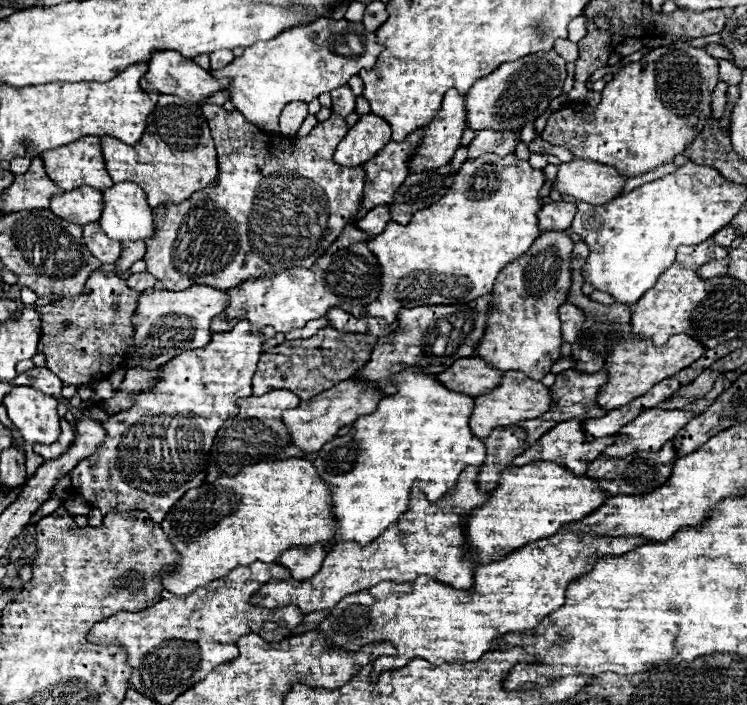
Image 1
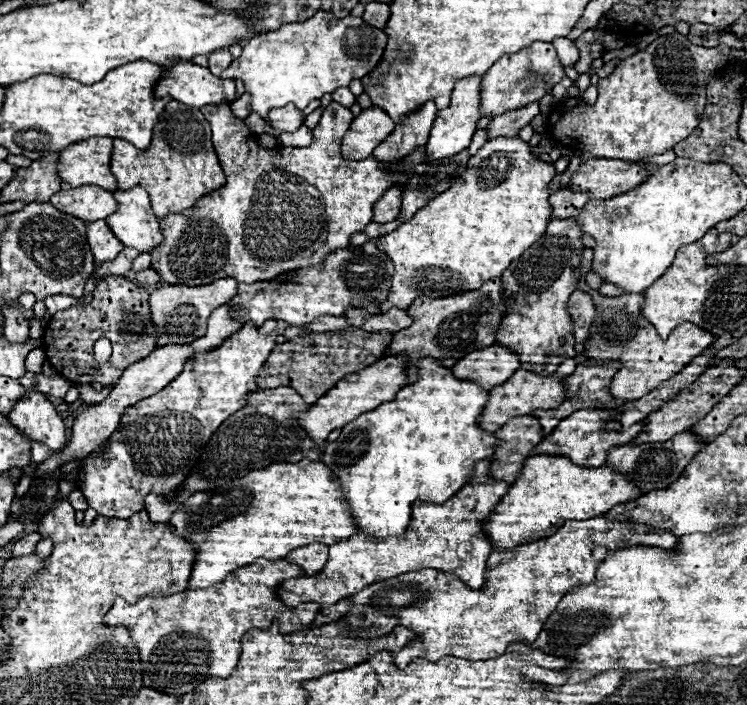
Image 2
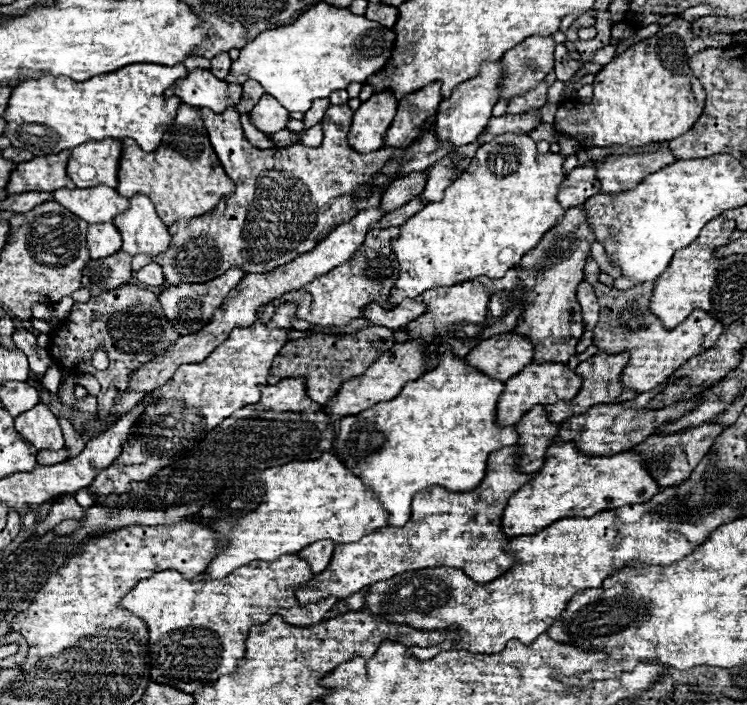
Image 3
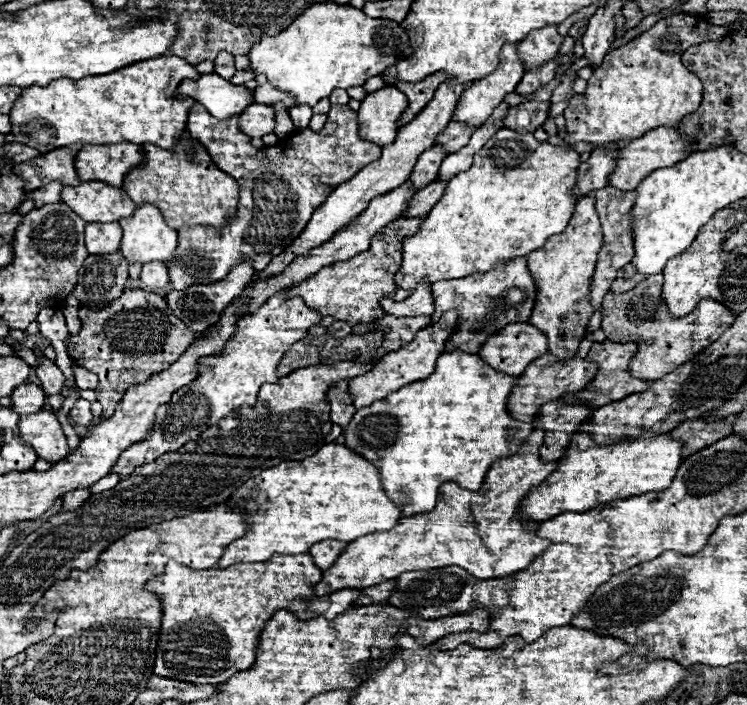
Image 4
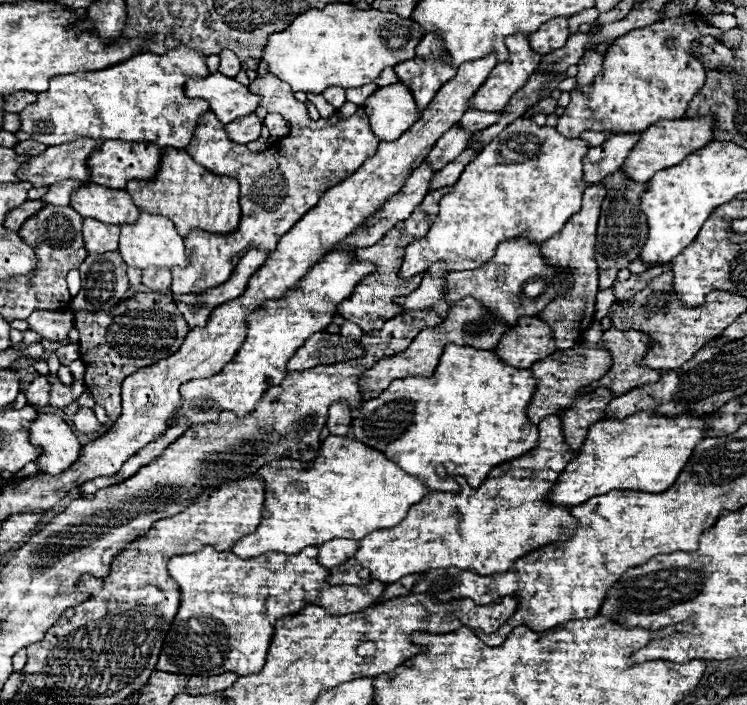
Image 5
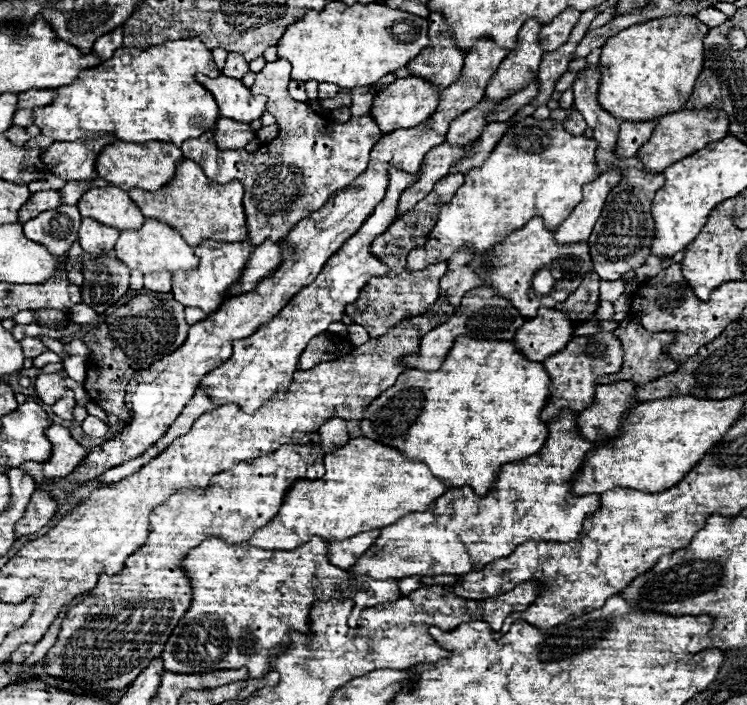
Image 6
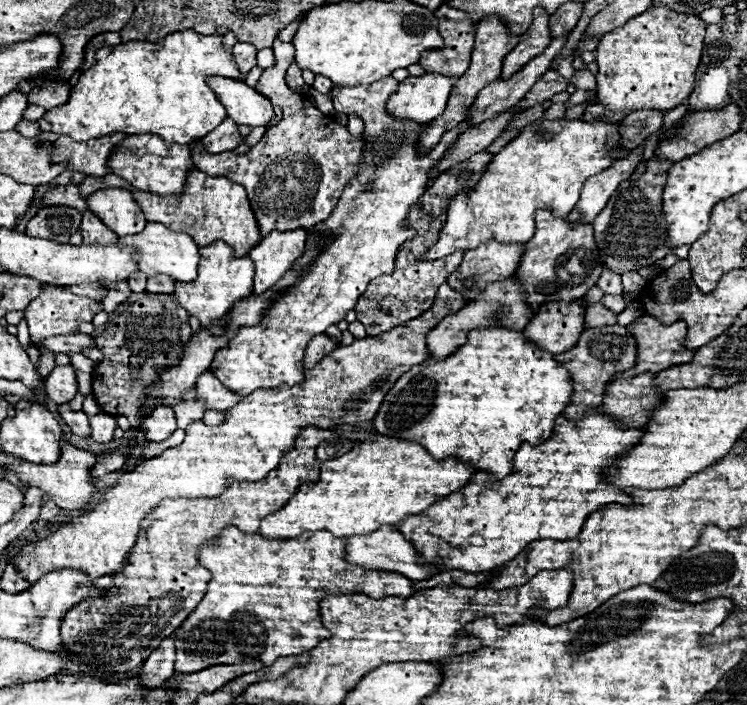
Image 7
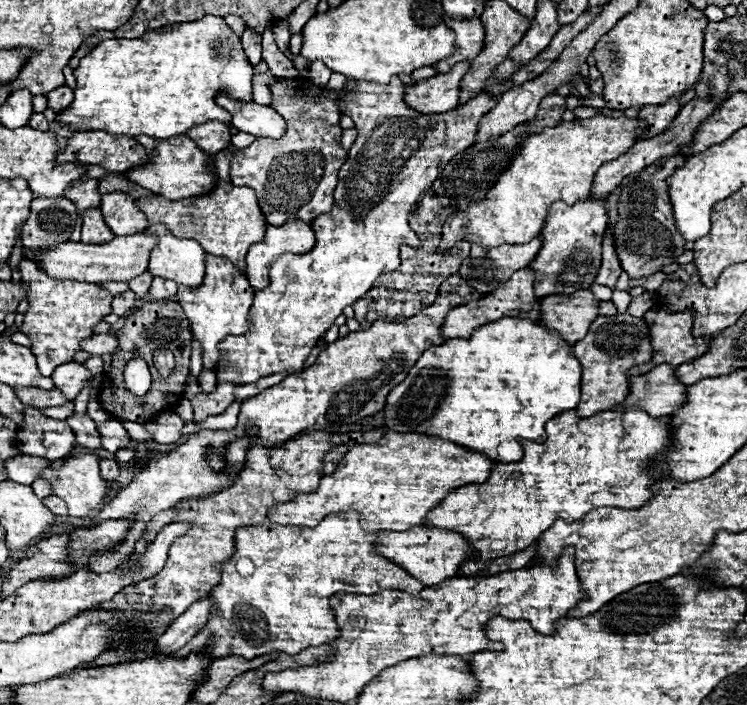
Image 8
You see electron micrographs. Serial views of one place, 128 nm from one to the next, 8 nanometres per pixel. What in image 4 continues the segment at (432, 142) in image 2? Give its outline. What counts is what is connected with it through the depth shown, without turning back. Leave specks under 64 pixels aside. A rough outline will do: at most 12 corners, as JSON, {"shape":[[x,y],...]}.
{"shape":[[504,44],[498,68],[460,96],[452,122],[482,126],[514,92],[524,66]]}

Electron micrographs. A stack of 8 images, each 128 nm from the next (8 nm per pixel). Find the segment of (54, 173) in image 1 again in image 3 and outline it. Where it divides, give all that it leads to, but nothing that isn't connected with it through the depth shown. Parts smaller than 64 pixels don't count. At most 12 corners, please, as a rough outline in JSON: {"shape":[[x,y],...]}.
{"shape":[[119,140],[70,150],[68,176],[78,188],[116,188]]}

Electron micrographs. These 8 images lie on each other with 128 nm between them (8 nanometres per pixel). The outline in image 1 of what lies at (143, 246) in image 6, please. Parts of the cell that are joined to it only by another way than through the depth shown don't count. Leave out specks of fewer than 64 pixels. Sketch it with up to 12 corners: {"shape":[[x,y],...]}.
{"shape":[[142,188],[102,190],[98,224],[112,240],[148,240],[152,214]]}

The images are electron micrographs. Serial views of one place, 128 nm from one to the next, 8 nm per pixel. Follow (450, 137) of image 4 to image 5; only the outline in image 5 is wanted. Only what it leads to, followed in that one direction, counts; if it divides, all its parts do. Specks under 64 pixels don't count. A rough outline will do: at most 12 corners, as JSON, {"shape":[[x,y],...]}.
{"shape":[[466,110],[458,126],[470,132],[494,124],[500,112]]}

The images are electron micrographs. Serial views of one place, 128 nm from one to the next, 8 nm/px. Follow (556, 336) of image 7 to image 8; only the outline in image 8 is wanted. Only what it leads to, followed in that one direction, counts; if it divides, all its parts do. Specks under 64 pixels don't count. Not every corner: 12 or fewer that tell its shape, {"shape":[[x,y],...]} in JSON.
{"shape":[[590,290],[542,298],[540,324],[574,346],[598,316]]}

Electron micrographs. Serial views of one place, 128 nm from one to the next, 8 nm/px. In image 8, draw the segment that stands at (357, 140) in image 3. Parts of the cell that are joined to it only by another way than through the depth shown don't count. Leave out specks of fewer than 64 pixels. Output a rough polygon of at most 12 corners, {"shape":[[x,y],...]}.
{"shape":[[470,62],[406,86],[404,102],[422,114],[458,106]]}

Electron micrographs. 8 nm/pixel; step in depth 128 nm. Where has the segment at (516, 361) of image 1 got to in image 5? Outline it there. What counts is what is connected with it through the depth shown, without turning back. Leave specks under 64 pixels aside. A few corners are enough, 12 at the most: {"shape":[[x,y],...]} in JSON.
{"shape":[[586,188],[582,210],[540,244],[570,288],[538,318],[558,350],[574,348],[594,322],[594,260],[606,188]]}

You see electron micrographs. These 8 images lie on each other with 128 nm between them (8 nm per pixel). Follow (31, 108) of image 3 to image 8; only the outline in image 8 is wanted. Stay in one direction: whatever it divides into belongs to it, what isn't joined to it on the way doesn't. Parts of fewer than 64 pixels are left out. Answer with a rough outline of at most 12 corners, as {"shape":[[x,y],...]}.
{"shape":[[218,16],[104,40],[80,60],[72,132],[172,138],[252,100]]}

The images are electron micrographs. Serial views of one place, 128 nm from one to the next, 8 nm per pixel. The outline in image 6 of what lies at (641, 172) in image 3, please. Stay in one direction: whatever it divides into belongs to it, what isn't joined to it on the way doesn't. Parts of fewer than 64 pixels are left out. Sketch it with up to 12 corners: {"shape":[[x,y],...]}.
{"shape":[[722,110],[654,120],[636,158],[650,174],[728,136]]}

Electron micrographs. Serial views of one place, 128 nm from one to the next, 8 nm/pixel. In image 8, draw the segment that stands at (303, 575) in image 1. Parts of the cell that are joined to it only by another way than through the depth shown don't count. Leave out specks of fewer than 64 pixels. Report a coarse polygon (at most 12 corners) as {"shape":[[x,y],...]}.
{"shape":[[418,526],[376,534],[376,554],[424,586],[456,576],[470,546]]}

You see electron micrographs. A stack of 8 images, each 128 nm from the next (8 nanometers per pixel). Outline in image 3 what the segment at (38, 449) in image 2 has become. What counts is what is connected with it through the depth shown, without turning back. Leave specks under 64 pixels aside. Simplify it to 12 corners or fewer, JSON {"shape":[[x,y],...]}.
{"shape":[[68,450],[62,452],[38,452],[36,464],[38,466],[54,466],[64,462]]}

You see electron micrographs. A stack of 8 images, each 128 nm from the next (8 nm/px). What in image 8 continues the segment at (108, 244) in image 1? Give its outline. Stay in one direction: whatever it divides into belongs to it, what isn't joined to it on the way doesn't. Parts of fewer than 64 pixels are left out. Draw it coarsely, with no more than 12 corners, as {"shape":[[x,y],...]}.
{"shape":[[100,210],[82,212],[82,242],[110,242]]}

